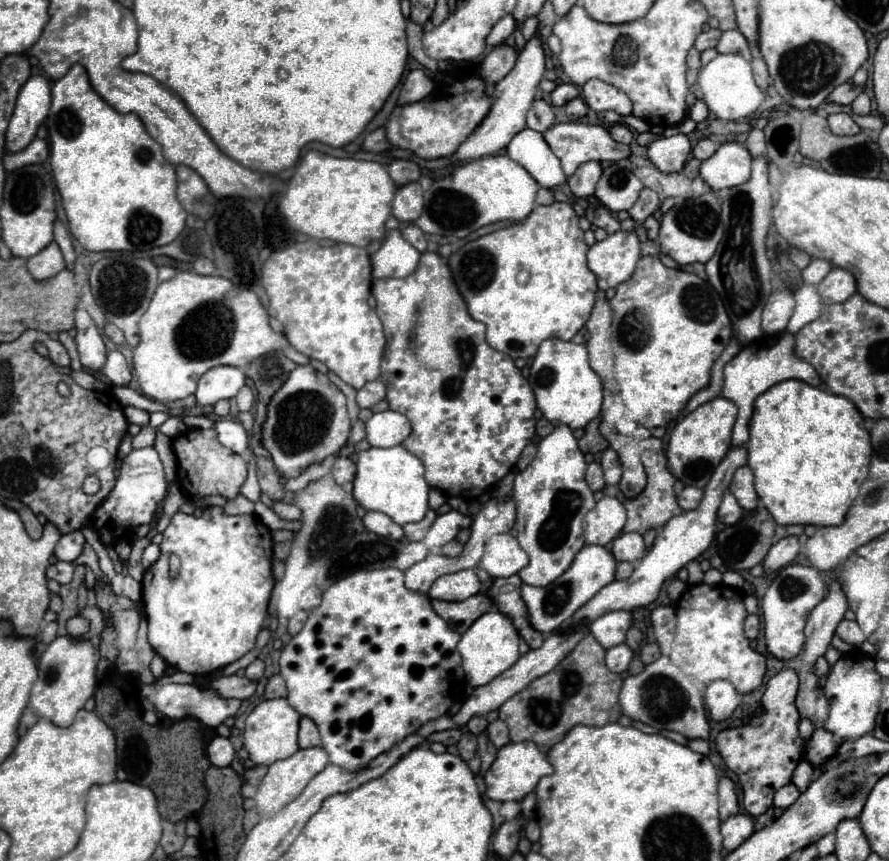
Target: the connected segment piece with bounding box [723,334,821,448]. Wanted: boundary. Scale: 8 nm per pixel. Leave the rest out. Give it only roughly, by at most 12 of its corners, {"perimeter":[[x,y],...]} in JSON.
{"perimeter":[[791,334],[763,336],[727,362],[723,396],[739,408],[731,446],[745,446],[753,402],[795,378],[819,386]]}

